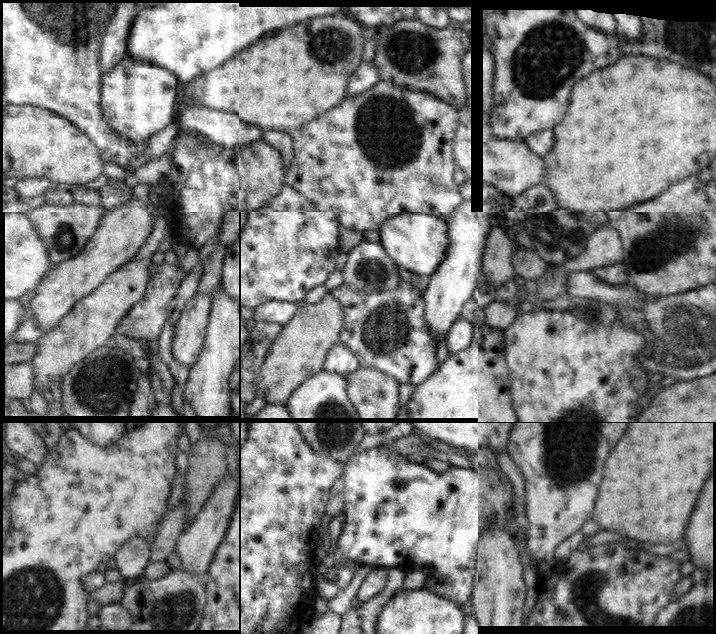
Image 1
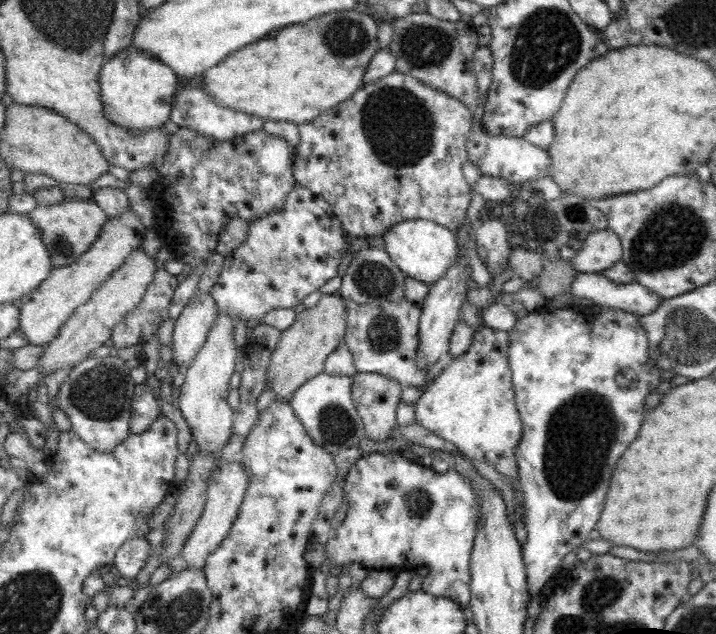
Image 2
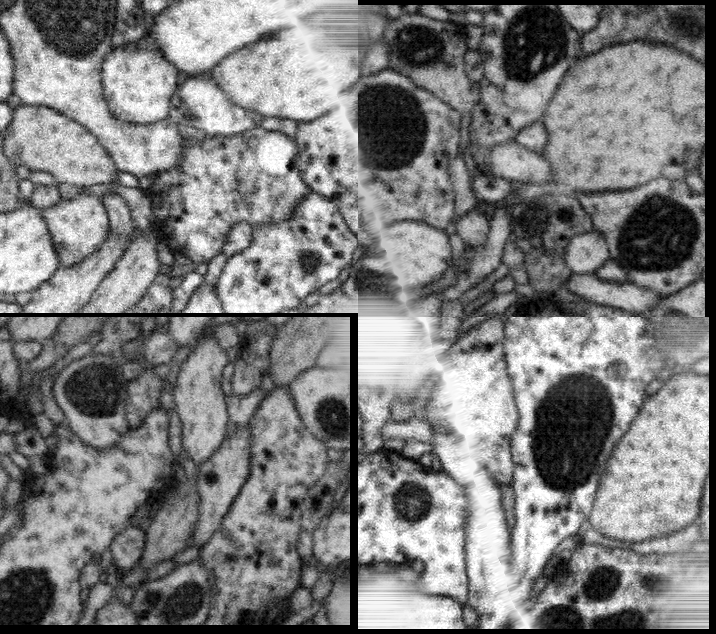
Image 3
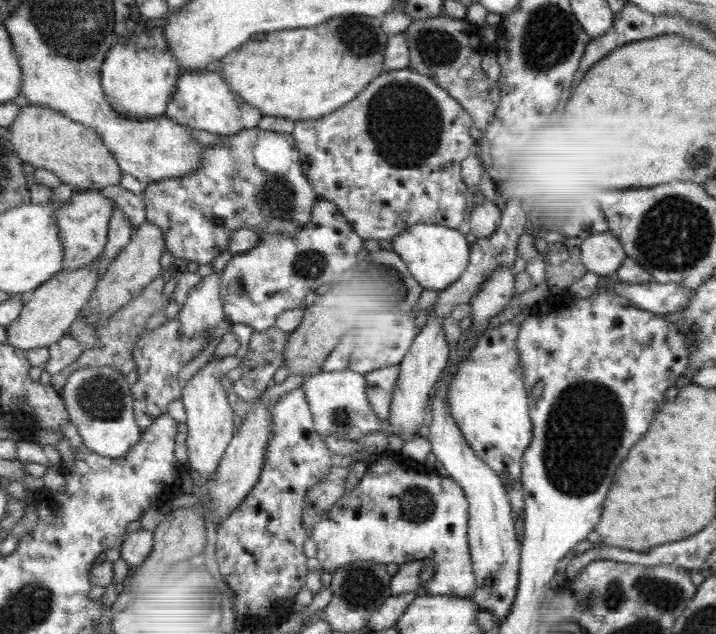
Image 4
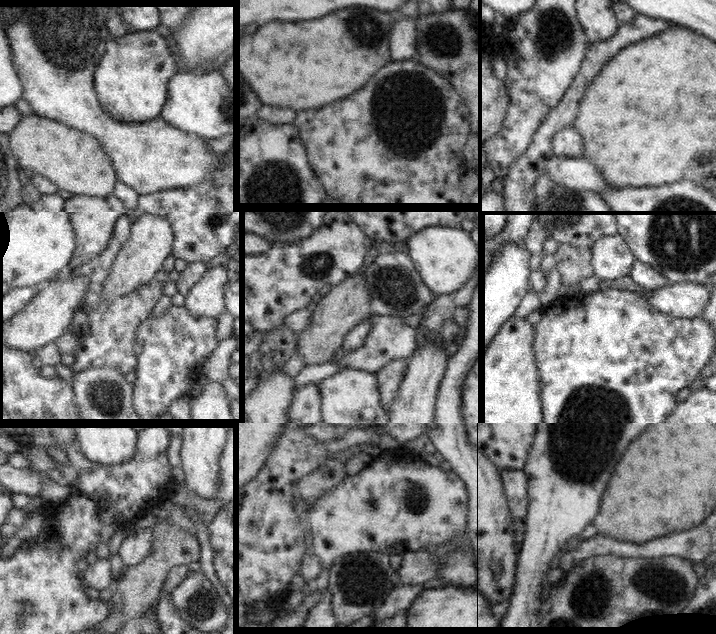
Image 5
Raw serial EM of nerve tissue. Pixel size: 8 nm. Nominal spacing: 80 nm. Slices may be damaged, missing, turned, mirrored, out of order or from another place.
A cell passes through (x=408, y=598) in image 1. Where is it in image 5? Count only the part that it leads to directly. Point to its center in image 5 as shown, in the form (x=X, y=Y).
(x=452, y=622)

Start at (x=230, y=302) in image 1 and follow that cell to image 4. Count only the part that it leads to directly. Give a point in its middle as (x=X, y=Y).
(x=211, y=418)

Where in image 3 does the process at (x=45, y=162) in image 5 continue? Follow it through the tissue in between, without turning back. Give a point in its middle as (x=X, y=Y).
(x=40, y=138)

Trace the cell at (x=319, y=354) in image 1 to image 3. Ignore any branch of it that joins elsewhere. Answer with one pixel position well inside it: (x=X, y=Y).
(x=298, y=343)

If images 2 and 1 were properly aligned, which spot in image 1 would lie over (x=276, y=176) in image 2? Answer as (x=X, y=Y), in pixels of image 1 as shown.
(x=269, y=182)

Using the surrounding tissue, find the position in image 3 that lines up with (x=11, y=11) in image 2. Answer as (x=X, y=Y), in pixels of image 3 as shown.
(x=12, y=11)

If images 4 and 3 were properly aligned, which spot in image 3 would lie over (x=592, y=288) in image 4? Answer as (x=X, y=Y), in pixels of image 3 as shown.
(x=578, y=288)

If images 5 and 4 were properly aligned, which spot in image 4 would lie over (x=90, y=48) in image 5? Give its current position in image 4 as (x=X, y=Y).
(x=96, y=41)

